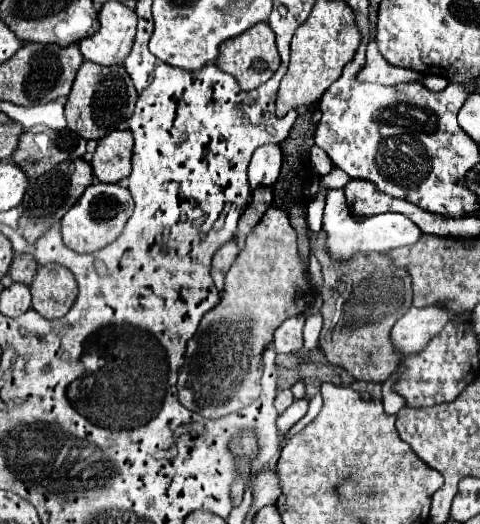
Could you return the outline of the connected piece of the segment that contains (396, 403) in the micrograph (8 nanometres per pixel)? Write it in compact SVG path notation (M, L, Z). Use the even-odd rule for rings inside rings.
M395 376L383 384L383 406L387 414L397 414L405 406L403 398L399 398L399 394L393 392L393 384L395 384Z

